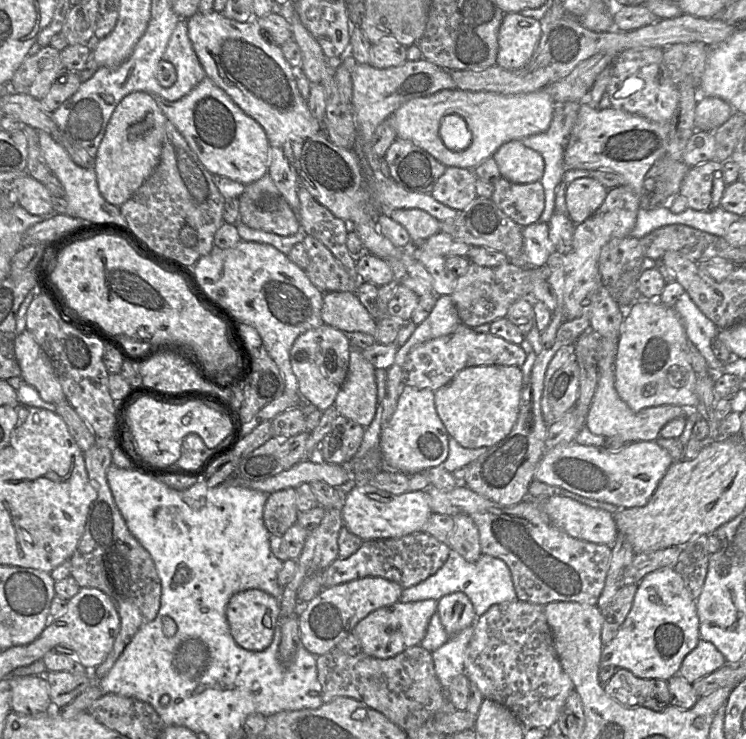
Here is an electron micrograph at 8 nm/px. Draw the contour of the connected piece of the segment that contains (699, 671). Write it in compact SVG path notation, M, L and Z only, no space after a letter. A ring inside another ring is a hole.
M700 639L697 646L683 659L678 674L692 684L726 663L724 655L714 644Z

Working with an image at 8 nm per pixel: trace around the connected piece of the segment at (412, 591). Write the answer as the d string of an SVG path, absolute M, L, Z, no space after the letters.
M451 549L446 562L435 574L417 585L403 589L399 602L409 603L429 599L438 602L440 598L455 592L467 595L477 617L483 615L495 604L518 600L511 571L503 560L482 554L477 561L468 562L458 552Z

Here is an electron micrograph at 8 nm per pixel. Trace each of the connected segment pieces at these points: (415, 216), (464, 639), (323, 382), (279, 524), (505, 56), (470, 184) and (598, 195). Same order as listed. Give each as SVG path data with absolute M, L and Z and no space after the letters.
M395 209L389 217L407 230L412 244L421 244L440 231L440 221L422 209Z
M471 625L432 652L435 673L443 688L447 689L454 677L464 673L465 650L473 633L474 625Z
M326 324L298 336L290 349L290 361L297 379L298 392L305 401L321 412L334 405L346 379L350 351L351 343L348 335Z
M286 488L268 495L263 520L270 534L282 536L298 517L295 488Z
M517 12L505 14L498 31L496 65L508 70L524 67L532 58L541 35L539 20Z
M448 166L437 180L431 195L438 202L461 211L477 196L476 178L472 169Z
M581 177L569 182L565 189L567 214L574 224L592 216L604 202L608 190L593 177Z

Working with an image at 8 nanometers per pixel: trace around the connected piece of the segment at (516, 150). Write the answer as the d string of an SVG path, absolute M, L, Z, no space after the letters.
M512 140L501 145L494 153L502 177L514 183L540 181L545 163L542 155L526 147L520 140Z

